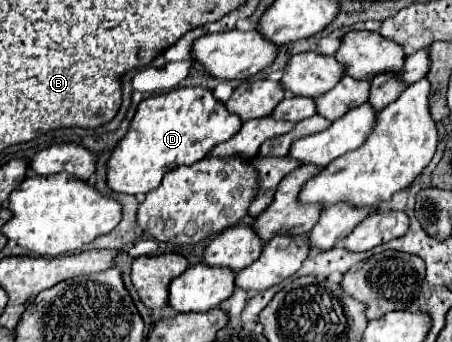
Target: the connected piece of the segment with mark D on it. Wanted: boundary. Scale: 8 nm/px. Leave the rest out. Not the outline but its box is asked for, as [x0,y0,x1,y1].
[107,86,241,194]

